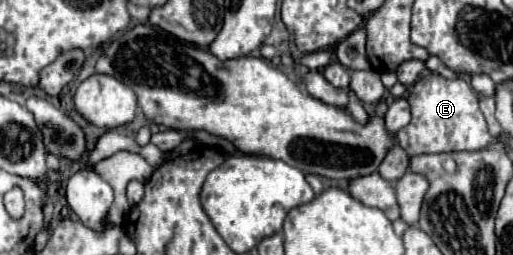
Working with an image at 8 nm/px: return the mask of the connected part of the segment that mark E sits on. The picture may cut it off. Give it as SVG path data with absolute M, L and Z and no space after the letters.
M426 73L410 87L408 103L412 109L412 121L396 133L398 145L408 155L478 151L492 141L484 115L478 107L478 95L464 77L446 79L438 73Z

